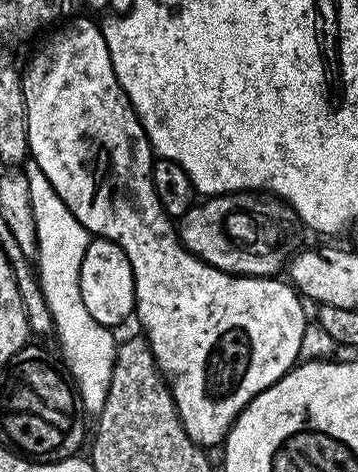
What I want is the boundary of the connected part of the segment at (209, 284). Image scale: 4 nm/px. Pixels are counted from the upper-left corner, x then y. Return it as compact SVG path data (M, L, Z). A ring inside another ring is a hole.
M76 17L61 33L56 33L36 54L28 65L28 70L23 70L24 94L26 95L26 107L28 108L28 152L31 160L40 168L42 175L54 187L54 191L70 207L72 217L78 219L88 228L93 238L114 241L130 259L132 274L136 280L136 307L134 310L135 320L140 320L143 336L146 338L152 354L156 360L156 366L164 375L164 380L170 383L172 398L176 404L176 410L180 416L182 427L186 435L195 445L209 447L219 446L228 436L232 425L236 422L236 416L247 407L266 387L270 387L278 379L282 379L285 373L297 364L302 347L302 331L306 324L304 318L304 305L301 294L287 280L276 277L237 277L235 273L224 273L205 261L200 260L194 254L185 249L179 236L174 232L173 218L165 213L162 203L158 203L158 195L154 191L152 182L152 162L154 154L152 144L148 141L146 131L122 87L118 83L118 75L114 75L114 63L110 63L110 51L106 47L104 30L99 24L95 25L88 17Z

